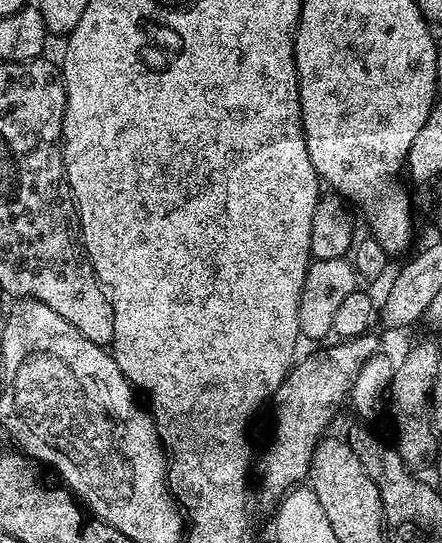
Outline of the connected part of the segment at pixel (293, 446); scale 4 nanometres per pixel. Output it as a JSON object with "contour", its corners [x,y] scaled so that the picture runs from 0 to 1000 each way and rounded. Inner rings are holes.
{"contour":[[[835,610],[817,619],[805,619],[801,622],[792,622],[783,628],[769,628],[771,632],[762,635],[753,635],[740,643],[731,643],[726,646],[717,646],[690,661],[681,663],[681,659],[656,678],[652,694],[638,702],[631,716],[624,720],[618,738],[620,746],[627,742],[620,757],[618,757],[618,794],[613,797],[613,808],[593,834],[588,832],[586,847],[581,853],[581,866],[586,864],[586,919],[588,923],[604,934],[620,936],[633,923],[663,901],[667,895],[683,891],[701,873],[704,856],[706,856],[706,842],[710,842],[710,831],[726,810],[733,807],[733,801],[742,796],[738,794],[740,786],[747,783],[760,757],[762,746],[776,737],[783,737],[787,724],[792,722],[799,702],[817,680],[817,672],[824,670],[830,663],[846,659],[860,646],[855,646],[862,639],[862,624],[853,617],[844,617],[844,611]]]}

